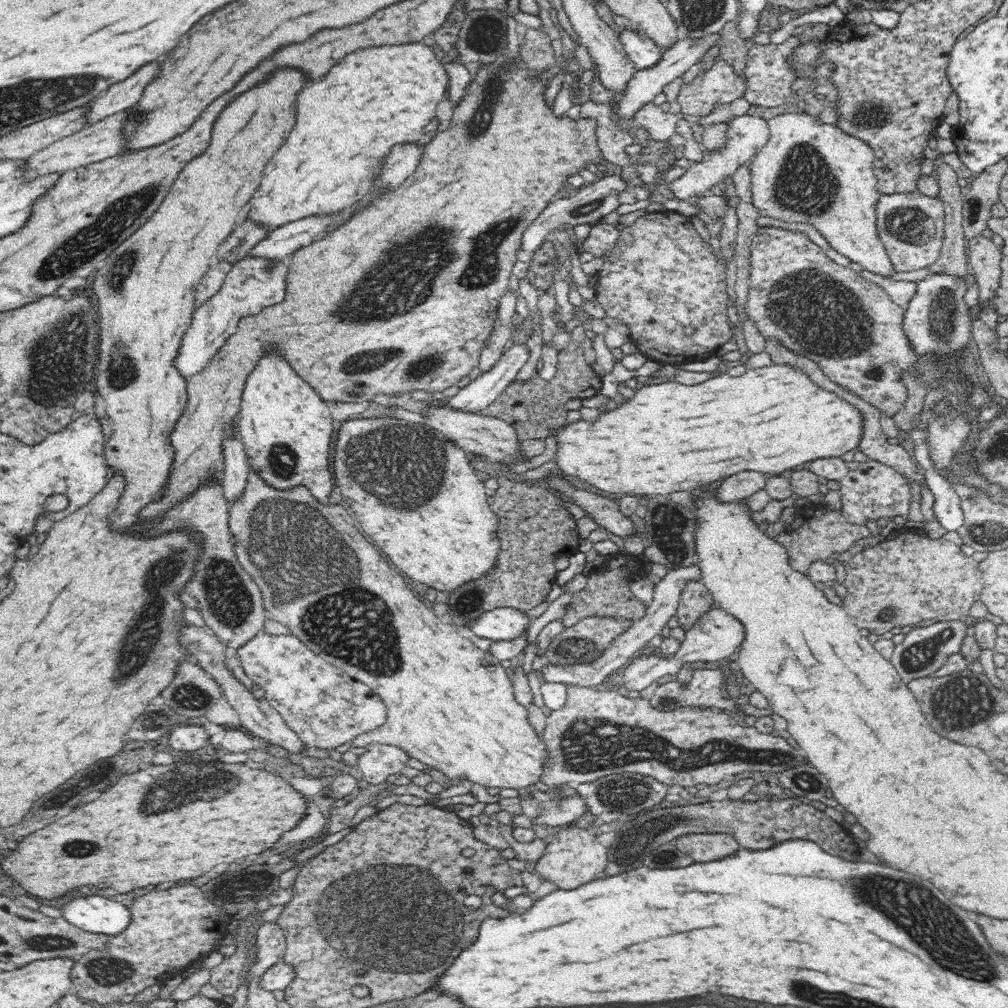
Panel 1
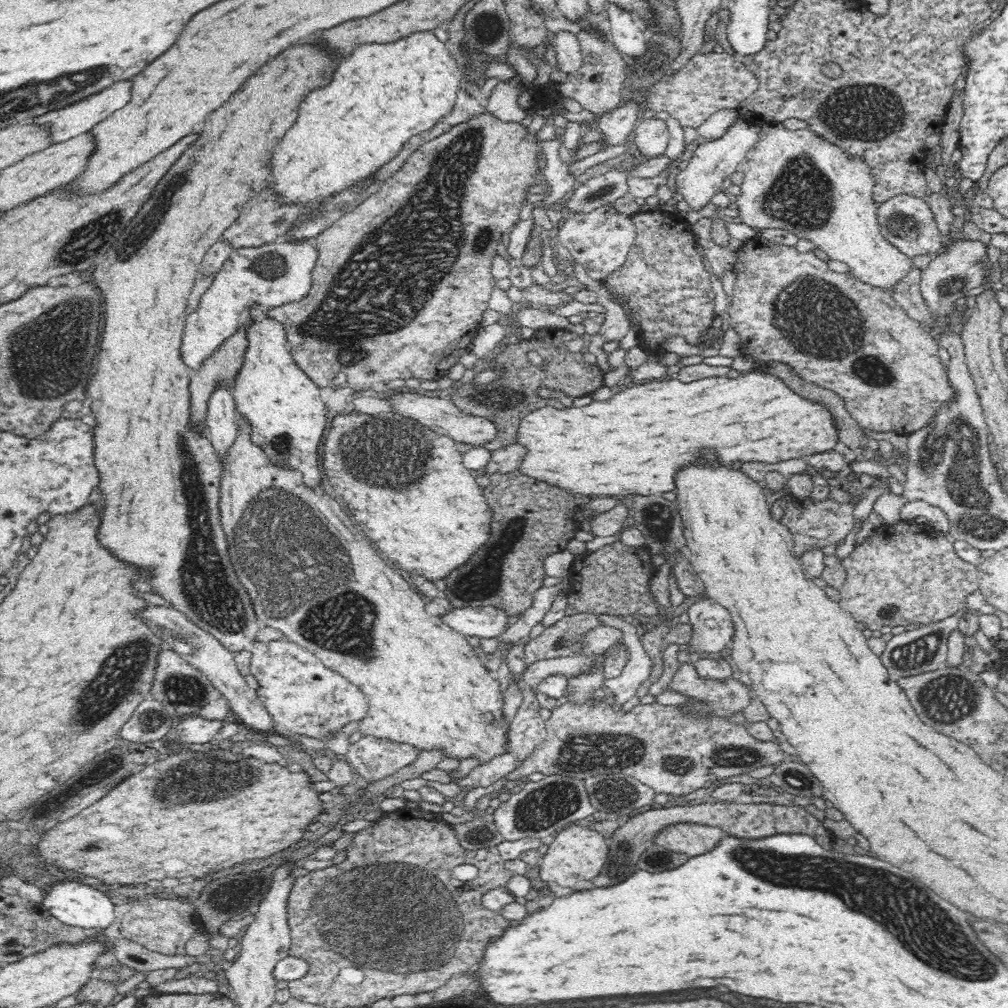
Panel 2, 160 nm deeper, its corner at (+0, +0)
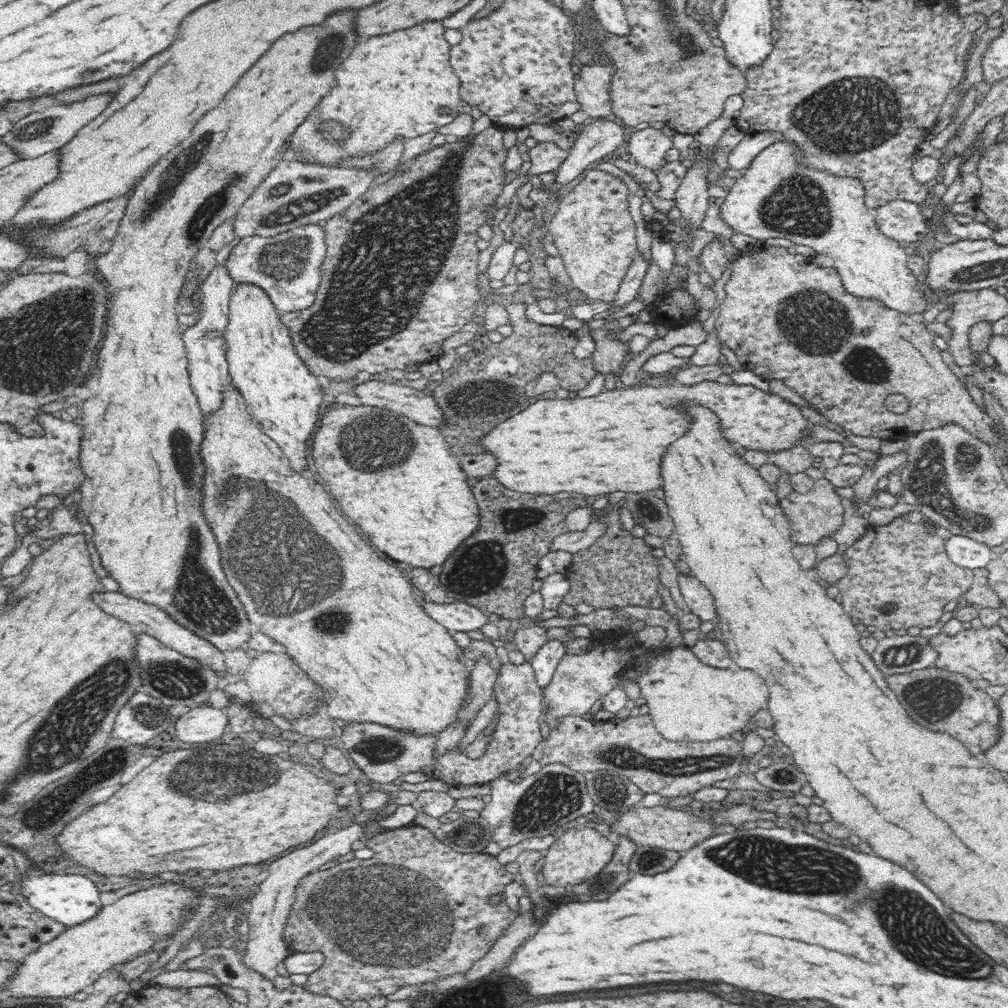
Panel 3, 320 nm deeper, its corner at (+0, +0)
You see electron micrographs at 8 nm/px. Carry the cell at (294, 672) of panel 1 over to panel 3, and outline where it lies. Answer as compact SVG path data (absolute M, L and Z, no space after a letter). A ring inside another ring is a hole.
M274 648L266 653L258 653L257 657L250 662L250 666L244 673L243 680L248 685L249 692L256 702L266 702L278 716L286 721L298 718L302 714L310 714L314 710L314 698L319 696L323 702L328 701L328 695L322 691L318 683L299 667L299 665L284 651Z

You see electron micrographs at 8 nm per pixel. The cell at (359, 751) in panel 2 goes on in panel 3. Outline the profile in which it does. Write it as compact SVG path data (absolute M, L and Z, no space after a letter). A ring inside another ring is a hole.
M529 661L521 666L501 664L496 672L492 700L495 700L497 724L494 732L487 736L485 752L478 758L470 758L460 746L437 754L436 741L438 735L418 735L414 731L402 731L396 728L375 724L356 723L344 720L340 746L348 750L352 760L363 770L369 782L378 787L388 783L398 783L408 772L424 772L436 779L443 780L451 786L466 784L480 785L490 782L509 770L521 765L542 741L541 725L538 724L542 714L542 687L537 683Z

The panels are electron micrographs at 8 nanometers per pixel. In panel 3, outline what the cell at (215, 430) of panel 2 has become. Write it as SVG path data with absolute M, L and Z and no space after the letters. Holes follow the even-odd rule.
M225 262L222 264L217 263L216 266L210 271L208 276L201 284L201 313L200 319L195 325L189 327L182 335L185 342L186 352L188 352L188 370L190 370L189 380L192 382L192 390L198 396L198 402L202 406L202 412L212 412L218 410L222 404L222 392L226 388L230 388L231 376L229 375L229 364L226 362L227 358L225 351L222 348L225 344L225 330L228 324L228 300L230 300L230 292L234 288L234 279L229 275Z

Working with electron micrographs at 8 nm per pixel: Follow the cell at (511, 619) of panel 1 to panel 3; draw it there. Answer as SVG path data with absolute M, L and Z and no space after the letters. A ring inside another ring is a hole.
M424 600L421 607L429 618L451 633L468 633L482 628L489 622L482 610L459 601L454 601L452 604L435 604Z

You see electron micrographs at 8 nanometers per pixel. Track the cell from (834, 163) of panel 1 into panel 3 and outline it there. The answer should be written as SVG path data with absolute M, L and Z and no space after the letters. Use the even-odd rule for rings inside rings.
M776 142L764 148L750 163L746 174L738 178L732 188L726 190L725 200L719 206L720 220L724 221L732 229L733 234L746 234L746 236L752 236L752 238L756 239L761 238L762 240L766 240L766 238L786 238L786 240L790 240L794 245L808 246L814 249L817 254L829 256L835 262L834 268L838 271L838 275L840 275L840 282L846 293L858 298L876 299L878 303L882 303L882 306L904 315L916 314L921 316L927 310L926 297L924 297L924 291L918 283L917 276L913 275L913 270L907 265L908 254L905 252L905 245L895 242L892 238L888 238L879 231L874 220L875 209L869 209L866 207L866 203L864 203L865 191L863 185L854 178L835 178L830 174L812 170L812 168L804 167L804 165L798 165L798 161L796 161L796 155L798 154L799 150L795 148L794 144L789 144L789 142Z

